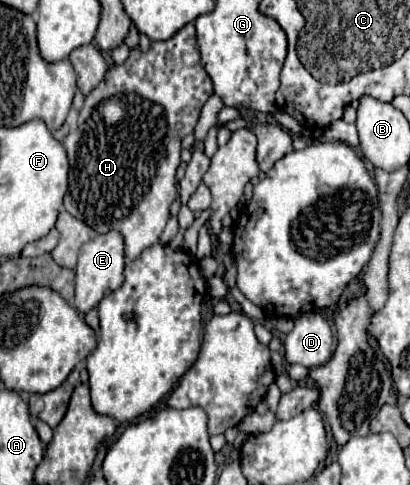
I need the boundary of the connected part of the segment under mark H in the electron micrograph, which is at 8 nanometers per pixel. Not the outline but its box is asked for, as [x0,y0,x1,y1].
[64,22,212,260]

